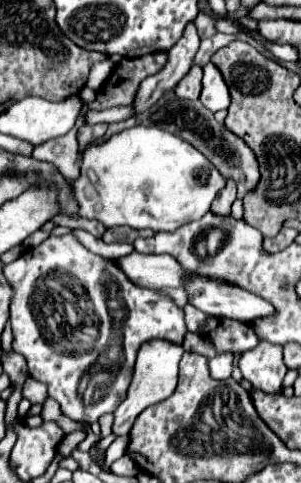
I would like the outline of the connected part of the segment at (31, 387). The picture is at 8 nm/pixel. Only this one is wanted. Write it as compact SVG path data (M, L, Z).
M29 376L23 385L22 395L31 404L43 404L47 398L47 386Z

